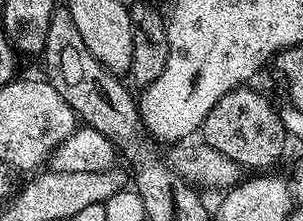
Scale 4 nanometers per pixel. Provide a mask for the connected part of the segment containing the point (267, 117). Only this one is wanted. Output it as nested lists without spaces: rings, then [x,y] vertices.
[[[241,86],[222,97],[214,110],[206,114],[199,135],[208,147],[218,150],[218,154],[226,154],[226,158],[244,170],[271,169],[268,168],[271,164],[279,162],[286,141],[284,127],[274,108],[272,112],[271,102],[262,93],[255,92],[252,86]]]

